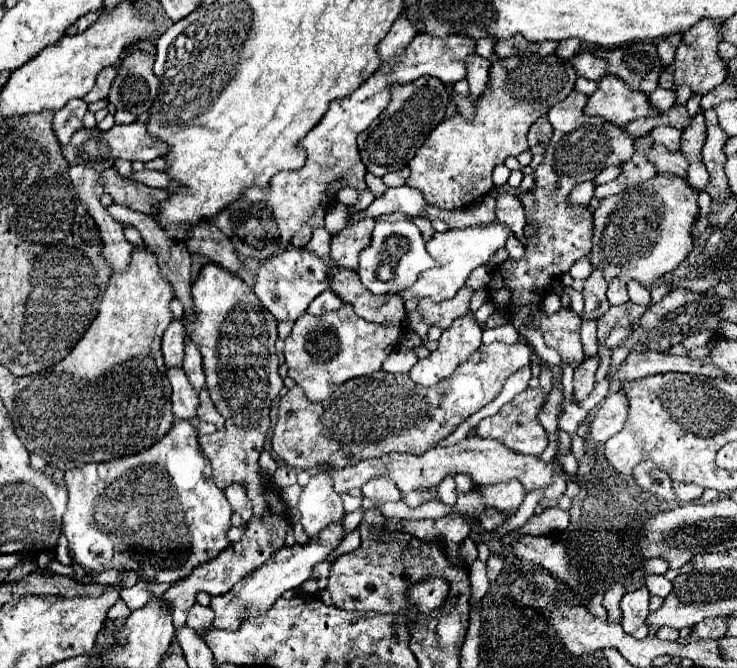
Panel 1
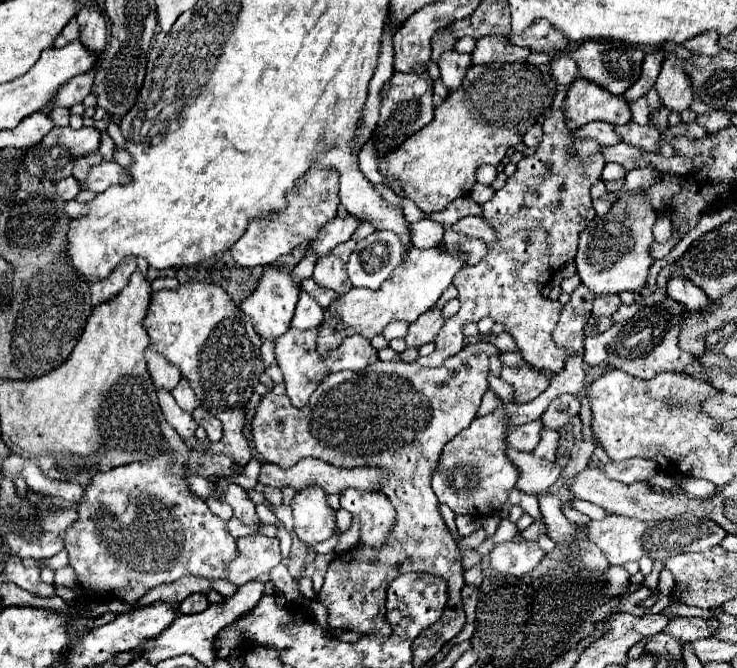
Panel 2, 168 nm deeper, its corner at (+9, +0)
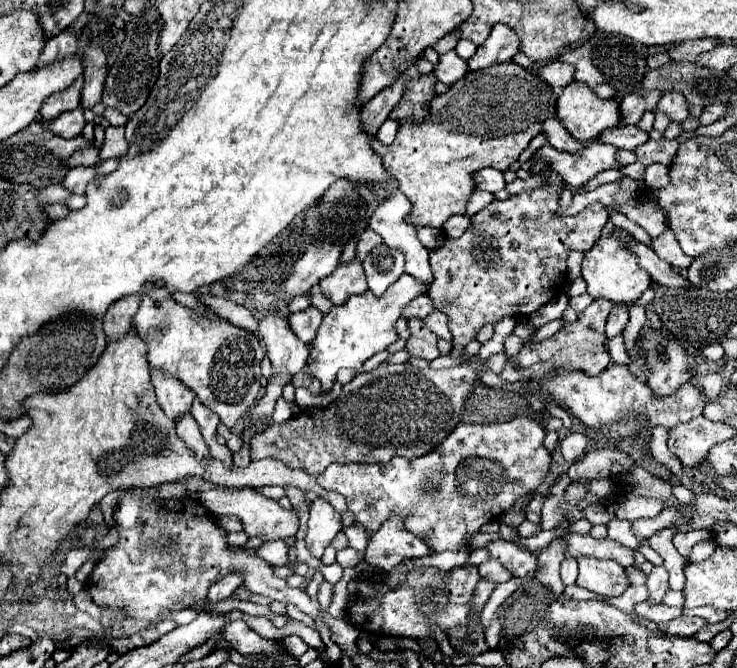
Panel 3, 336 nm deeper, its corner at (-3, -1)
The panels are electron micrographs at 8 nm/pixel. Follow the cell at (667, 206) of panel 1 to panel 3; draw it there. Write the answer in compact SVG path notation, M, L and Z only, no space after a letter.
M616 230L616 238L610 238L610 236L602 238L596 242L596 246L592 250L588 250L588 254L582 262L582 278L586 280L588 294L594 300L604 298L614 304L632 304L652 284L650 276L638 266L636 256L624 246L628 236L630 234L626 230Z

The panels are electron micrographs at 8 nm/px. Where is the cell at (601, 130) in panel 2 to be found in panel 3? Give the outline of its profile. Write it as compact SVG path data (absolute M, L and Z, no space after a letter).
M558 118L546 120L546 124L542 126L542 134L544 134L546 140L548 140L554 148L558 148L558 150L576 152L576 150L584 148L584 142L576 142L576 140L564 130L564 126L560 124Z

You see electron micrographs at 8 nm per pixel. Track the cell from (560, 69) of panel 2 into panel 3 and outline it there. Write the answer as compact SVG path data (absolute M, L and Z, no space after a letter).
M552 60L544 66L540 66L538 70L538 76L552 88L564 88L572 82L572 74L574 74L574 68L566 62L560 62L560 60Z

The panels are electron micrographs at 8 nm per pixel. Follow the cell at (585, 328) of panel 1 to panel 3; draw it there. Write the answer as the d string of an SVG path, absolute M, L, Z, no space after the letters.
M514 418L514 420L510 420L510 422L500 422L500 424L464 424L464 422L460 422L460 424L452 430L452 434L448 434L448 438L444 438L434 450L430 450L430 452L424 454L424 456L418 456L418 458L412 458L412 460L402 458L402 456L394 456L390 462L384 462L384 464L382 464L382 462L374 462L374 464L366 464L366 462L330 464L322 474L316 476L316 480L320 482L320 486L322 486L324 490L340 492L340 494L346 498L348 510L354 512L354 516L356 516L356 524L364 526L364 530L366 530L368 534L374 534L390 516L396 514L396 516L402 518L404 528L406 528L408 532L412 532L414 536L422 538L422 540L430 546L430 550L434 550L434 552L444 552L444 550L454 550L454 552L458 552L458 550L470 550L470 538L468 538L468 536L478 534L480 528L482 528L484 524L488 524L490 520L502 516L518 498L522 498L522 496L530 494L532 490L536 490L536 488L542 484L542 480L546 478L546 474L548 474L548 470L550 470L550 452L548 452L546 446L544 446L544 436L546 436L544 428L542 428L540 422L534 420L534 418Z

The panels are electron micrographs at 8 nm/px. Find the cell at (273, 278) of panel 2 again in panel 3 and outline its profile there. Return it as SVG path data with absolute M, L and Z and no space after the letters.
M270 314L258 322L260 336L266 344L268 358L272 362L272 376L296 376L308 360L308 346L302 344L292 330L288 330L288 322L284 316Z

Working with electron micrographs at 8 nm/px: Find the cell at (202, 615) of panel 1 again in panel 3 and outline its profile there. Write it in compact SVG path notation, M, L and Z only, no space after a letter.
M240 572L226 574L222 580L218 580L216 584L210 586L210 590L208 590L208 600L210 600L210 602L226 600L226 598L228 598L240 584L242 584L242 576L240 576Z

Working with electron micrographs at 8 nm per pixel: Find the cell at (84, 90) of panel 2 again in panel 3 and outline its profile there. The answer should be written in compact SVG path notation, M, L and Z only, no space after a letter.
M78 76L66 90L56 92L52 96L48 96L40 108L40 116L48 122L52 122L54 118L58 118L64 112L76 110L80 108L80 90L82 90L82 82L84 78Z

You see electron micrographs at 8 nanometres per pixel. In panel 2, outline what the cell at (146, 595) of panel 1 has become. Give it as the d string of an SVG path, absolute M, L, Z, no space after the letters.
M211 579L211 583L213 589L224 597L232 596L238 589L238 586L230 583L226 579Z

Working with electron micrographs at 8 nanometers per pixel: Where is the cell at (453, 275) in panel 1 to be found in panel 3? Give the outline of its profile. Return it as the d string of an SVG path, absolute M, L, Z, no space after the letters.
M404 274L396 284L392 284L382 296L374 296L370 290L366 290L360 296L352 296L344 306L334 306L324 318L316 332L316 338L312 340L310 360L308 360L308 376L320 380L322 390L328 392L334 382L340 368L360 370L362 364L374 356L376 352L386 350L392 342L396 342L396 328L394 322L402 316L402 308L414 300L416 296L424 294L426 288L416 282L416 278Z

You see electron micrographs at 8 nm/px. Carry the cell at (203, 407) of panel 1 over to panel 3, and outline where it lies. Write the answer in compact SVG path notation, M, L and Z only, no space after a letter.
M220 424L220 428L218 428L218 434L222 434L224 438L226 438L226 446L228 446L228 450L232 452L232 454L236 454L236 452L240 452L240 448L244 446L244 442L242 442L242 438L240 436L236 436L236 434L232 434L224 424Z

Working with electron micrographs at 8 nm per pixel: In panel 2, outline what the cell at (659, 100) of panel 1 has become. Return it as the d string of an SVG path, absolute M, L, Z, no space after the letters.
M642 95L634 103L630 103L630 111L632 111L632 121L634 123L638 123L638 125L648 123L648 119L650 119L650 107L648 107L648 101L646 101L646 95Z

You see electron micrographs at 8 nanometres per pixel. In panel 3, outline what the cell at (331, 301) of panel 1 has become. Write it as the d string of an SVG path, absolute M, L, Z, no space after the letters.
M312 306L306 308L304 312L290 314L290 316L288 316L288 324L290 324L292 332L294 332L304 344L312 342L316 330L318 330L318 326L320 326L320 322L322 322L322 312L316 310L316 308L312 308Z

